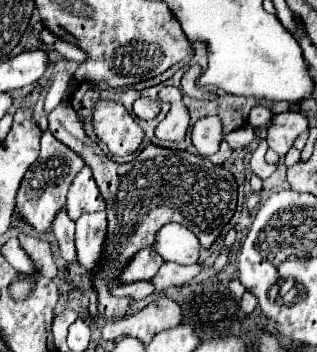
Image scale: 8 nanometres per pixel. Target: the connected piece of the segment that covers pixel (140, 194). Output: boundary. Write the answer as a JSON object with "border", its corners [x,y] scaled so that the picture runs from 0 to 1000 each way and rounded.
{"border":[[[192,290],[155,324],[155,375],[230,432],[243,432],[268,455],[268,466],[281,466],[338,580],[338,670],[325,727],[306,767],[287,773],[287,801],[306,830],[312,892],[325,909],[369,909],[394,898],[413,858],[407,847],[356,841],[350,818],[356,807],[382,807],[382,767],[394,767],[407,733],[420,733],[432,710],[489,699],[489,670],[508,642],[533,631],[577,636],[628,676],[640,705],[659,705],[741,602],[748,517],[735,494],[697,472],[666,466],[653,449],[615,443],[584,426],[539,426],[470,409],[420,460],[369,466],[338,449],[312,409],[300,409],[268,381],[249,324],[211,290]]]}

